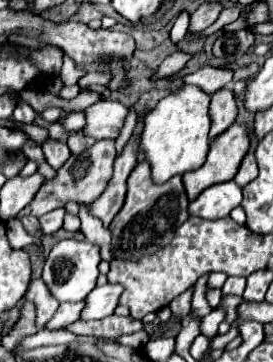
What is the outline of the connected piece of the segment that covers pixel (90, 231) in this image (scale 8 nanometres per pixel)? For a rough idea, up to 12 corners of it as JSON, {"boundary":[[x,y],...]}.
{"boundary":[[79,206],[81,232],[101,246],[101,258],[112,259],[111,232]]}

